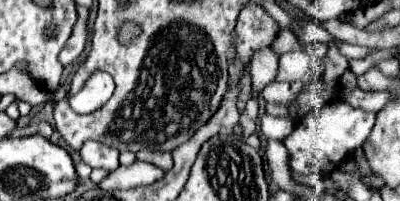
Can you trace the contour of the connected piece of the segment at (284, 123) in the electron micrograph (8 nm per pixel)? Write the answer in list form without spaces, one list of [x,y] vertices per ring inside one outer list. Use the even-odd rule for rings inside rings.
[[[265,114],[260,120],[261,132],[269,139],[284,140],[295,128],[291,117],[279,118]]]

